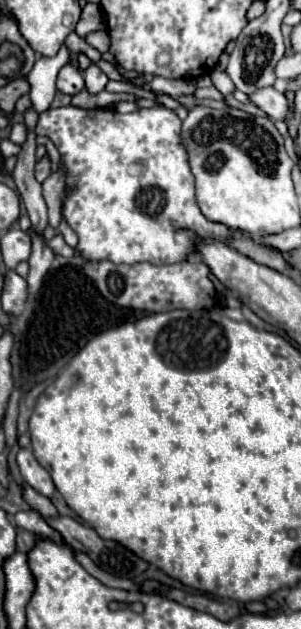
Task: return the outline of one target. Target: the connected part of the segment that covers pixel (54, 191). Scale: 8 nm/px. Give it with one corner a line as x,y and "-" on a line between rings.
59,165
57,171
51,173
43,181
43,197
45,197
45,203
49,207
49,225
51,227
57,227
61,221
61,203
63,203
63,195
65,195
65,179
67,179
67,173

